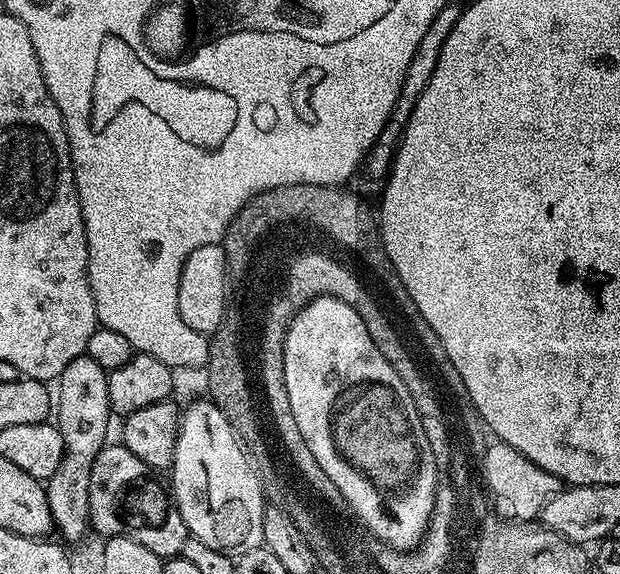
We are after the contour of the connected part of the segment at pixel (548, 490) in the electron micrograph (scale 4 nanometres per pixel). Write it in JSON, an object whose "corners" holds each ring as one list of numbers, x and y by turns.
{"corners":[[499,439,493,440,485,448,482,464,484,464,482,481,494,502,495,510,508,519,531,522,539,518,542,507,546,507,546,503,550,503,550,499,554,499,554,495,558,495,562,488,559,477,555,477,550,471,522,455,522,451,510,447]]}

